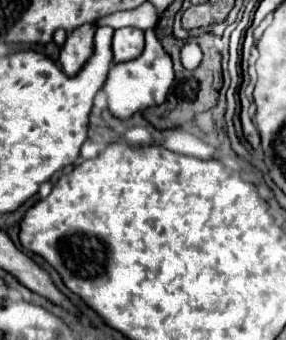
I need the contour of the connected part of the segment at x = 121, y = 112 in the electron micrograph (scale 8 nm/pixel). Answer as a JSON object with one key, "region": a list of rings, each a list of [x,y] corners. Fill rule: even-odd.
{"region":[[[151,28],[151,30],[145,32],[145,50],[143,50],[143,54],[135,60],[121,62],[121,64],[115,64],[111,68],[109,78],[103,86],[103,90],[107,92],[107,98],[109,98],[109,110],[117,118],[129,118],[129,116],[133,116],[133,112],[145,110],[149,106],[163,104],[173,78],[175,78],[175,74],[173,74],[171,56],[163,50],[163,46],[159,44],[159,40],[155,38],[155,32]]]}

